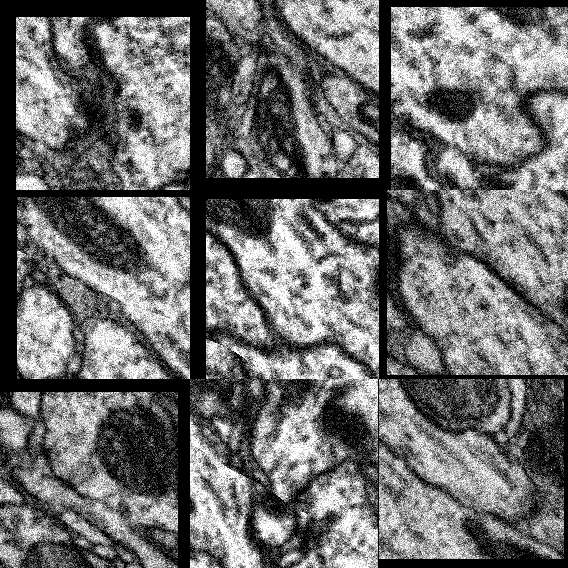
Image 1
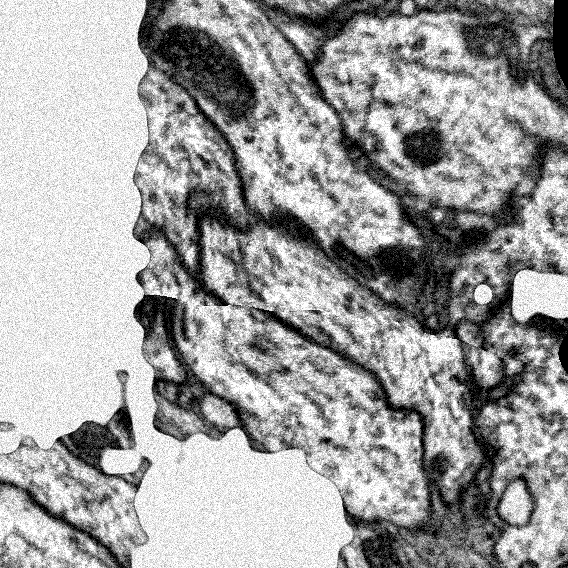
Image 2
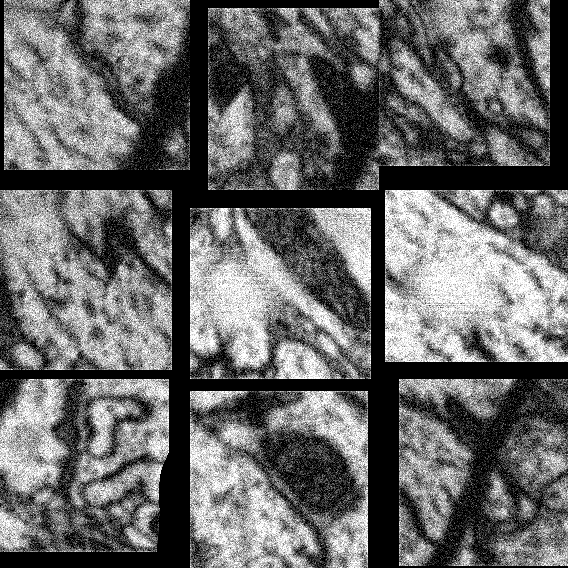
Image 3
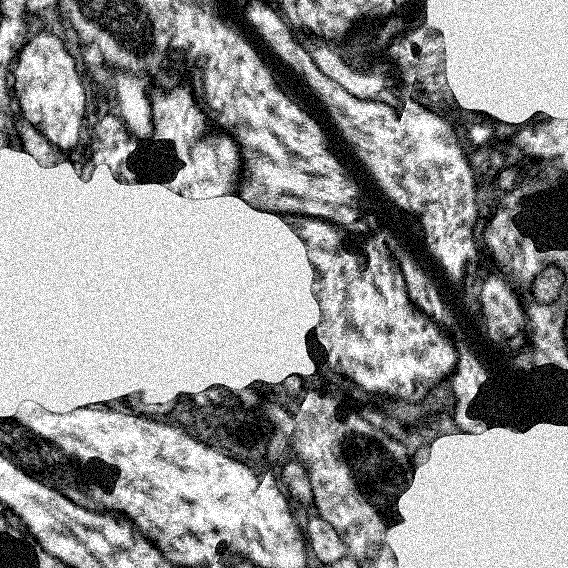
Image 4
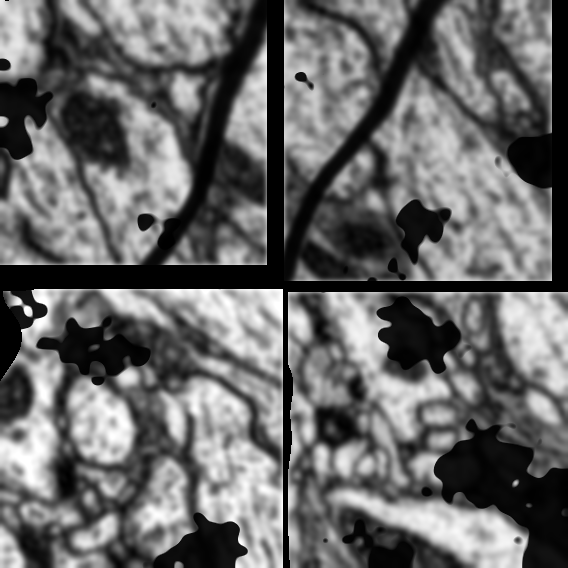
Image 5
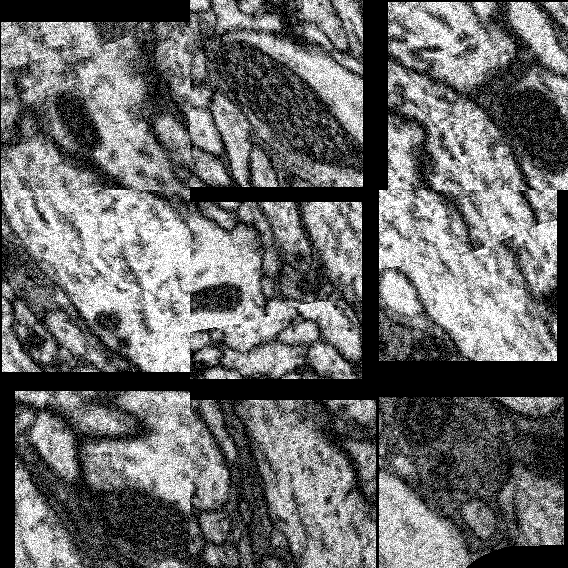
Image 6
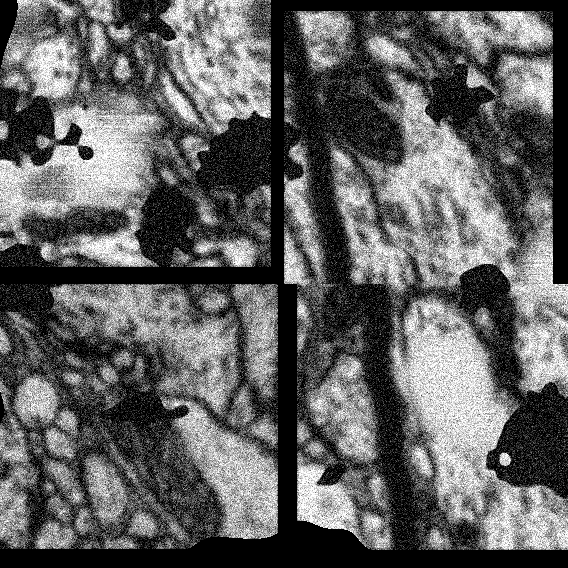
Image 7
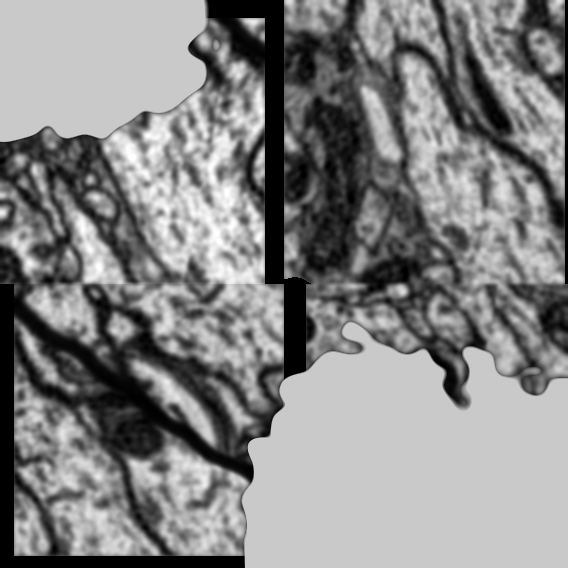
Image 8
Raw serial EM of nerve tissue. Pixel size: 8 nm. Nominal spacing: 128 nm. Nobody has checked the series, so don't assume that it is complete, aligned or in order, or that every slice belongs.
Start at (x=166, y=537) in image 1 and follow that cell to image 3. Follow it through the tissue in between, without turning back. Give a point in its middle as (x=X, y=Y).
(x=533, y=139)

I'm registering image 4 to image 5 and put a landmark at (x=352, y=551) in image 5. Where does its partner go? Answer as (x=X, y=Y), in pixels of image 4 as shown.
(x=13, y=460)

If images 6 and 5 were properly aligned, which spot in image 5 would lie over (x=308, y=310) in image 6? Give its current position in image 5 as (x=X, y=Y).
(x=456, y=386)

